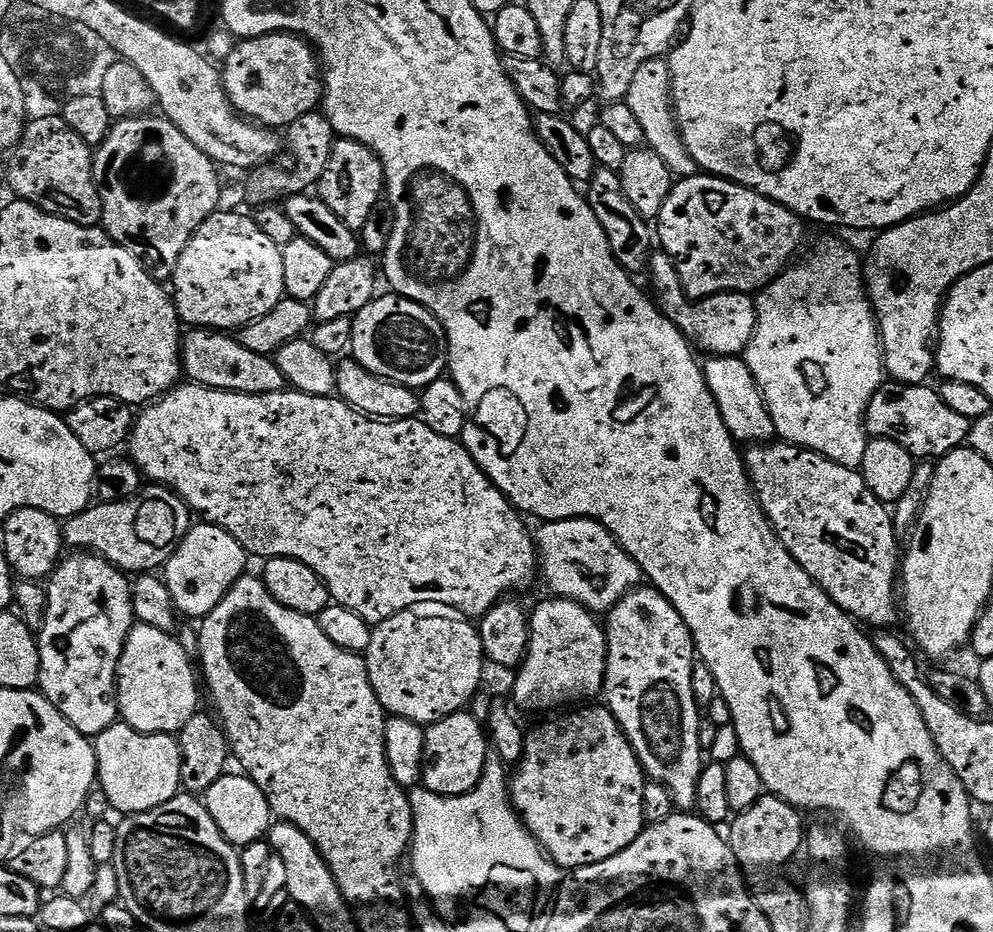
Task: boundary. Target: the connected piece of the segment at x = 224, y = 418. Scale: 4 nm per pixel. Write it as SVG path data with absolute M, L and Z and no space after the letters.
M184 382L171 392L165 392L159 400L149 403L137 415L127 448L127 455L145 477L170 484L193 513L201 512L205 521L219 524L249 545L252 543L264 558L289 556L291 560L309 564L327 584L335 603L353 608L369 622L389 620L394 614L420 606L416 604L453 604L456 607L453 609L459 610L465 617L480 618L505 599L504 592L524 588L538 576L538 545L533 533L524 529L525 517L504 491L476 465L476 460L459 439L437 430L420 418L382 420L367 416L335 395L315 396L299 390L264 394L227 392L224 388Z

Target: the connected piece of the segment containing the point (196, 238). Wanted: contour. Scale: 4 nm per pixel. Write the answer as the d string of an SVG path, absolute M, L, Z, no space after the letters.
M217 210L204 225L192 235L192 241L186 246L186 250L182 250L182 254L176 260L174 271L176 277L173 278L171 287L174 289L174 299L176 302L176 310L180 314L180 319L185 325L199 326L202 328L214 328L217 330L236 330L232 328L240 328L250 326L256 320L261 320L266 314L270 314L270 310L274 310L274 306L278 306L281 300L285 299L284 279L286 278L286 270L284 269L284 253L280 245L276 244L273 238L264 234L258 226L258 222L251 215L243 216L240 212L224 212L225 210Z

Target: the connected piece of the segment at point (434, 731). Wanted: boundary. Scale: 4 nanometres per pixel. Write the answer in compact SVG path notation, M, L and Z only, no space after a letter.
M461 710L445 716L443 720L437 720L435 724L427 729L424 738L424 755L426 767L422 772L422 784L429 792L437 792L443 796L466 796L475 793L484 777L484 767L490 762L490 739L485 725L480 725L476 716L471 716L471 711Z

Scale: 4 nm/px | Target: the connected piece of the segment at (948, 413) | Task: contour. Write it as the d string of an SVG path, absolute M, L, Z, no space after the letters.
M892 382L874 394L868 403L866 423L869 433L876 438L895 438L908 447L908 451L917 458L939 458L954 448L959 448L969 439L973 421L958 410L952 410L935 387L927 388L924 382Z

